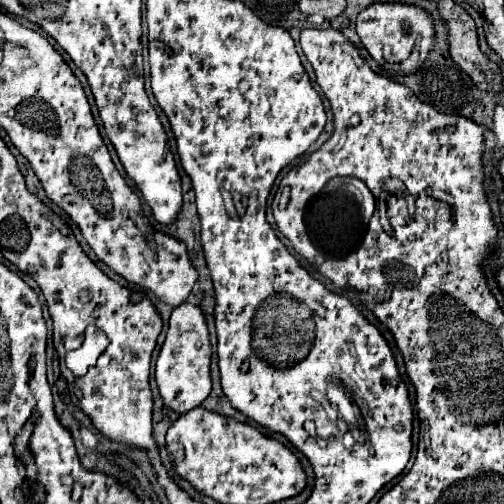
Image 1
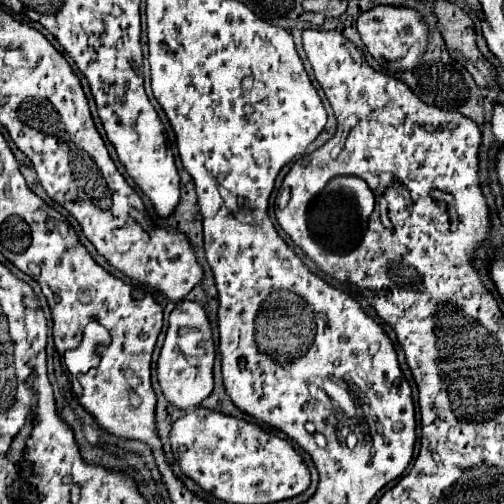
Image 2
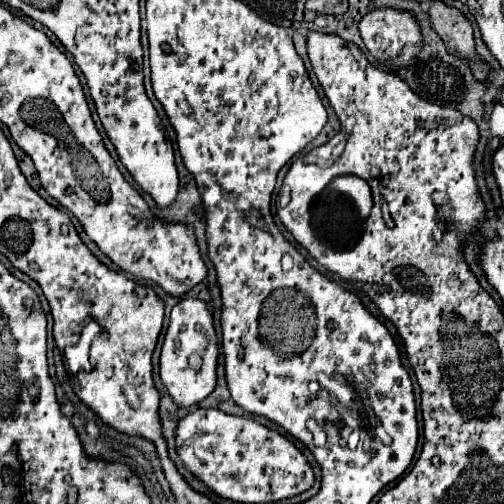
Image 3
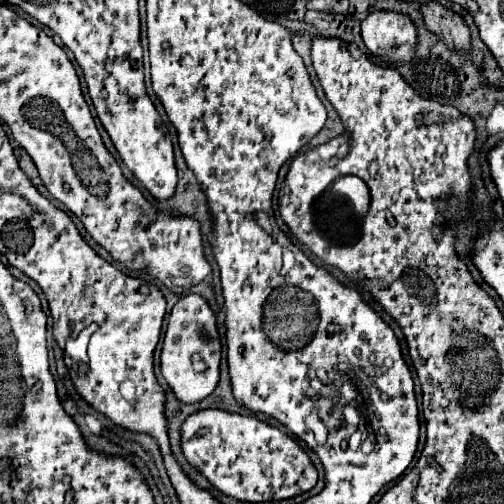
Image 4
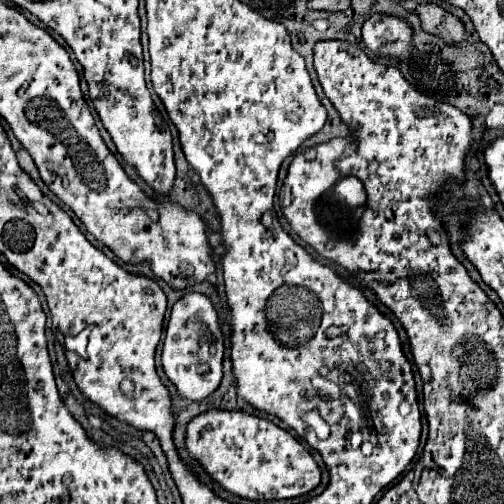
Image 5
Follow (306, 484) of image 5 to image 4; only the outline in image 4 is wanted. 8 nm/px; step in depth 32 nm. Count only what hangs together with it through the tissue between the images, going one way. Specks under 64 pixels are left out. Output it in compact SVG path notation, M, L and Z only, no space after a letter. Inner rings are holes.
M216 408L198 410L184 420L180 428L180 446L188 464L194 466L218 492L242 502L274 502L292 498L308 492L318 480L314 464L310 462L308 454L296 444L296 440L292 440L278 428L260 422L256 416L240 416Z

